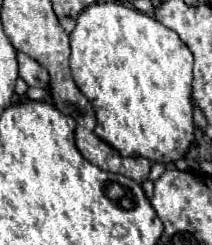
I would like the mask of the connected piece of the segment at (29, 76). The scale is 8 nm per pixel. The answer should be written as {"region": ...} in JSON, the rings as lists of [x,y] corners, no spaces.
{"region":[[[18,53],[18,65],[20,65],[20,77],[28,83],[28,87],[46,87],[48,85],[48,71],[38,65],[34,59],[30,59],[24,53]]]}

